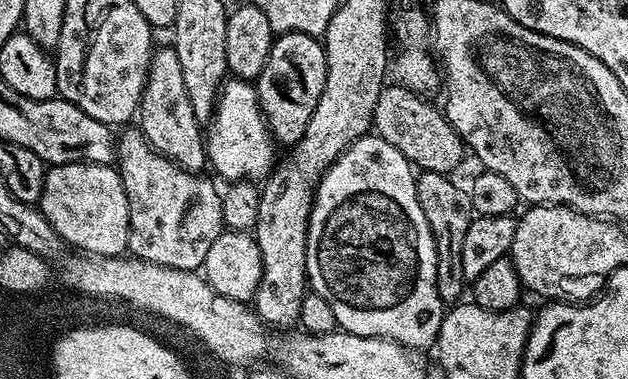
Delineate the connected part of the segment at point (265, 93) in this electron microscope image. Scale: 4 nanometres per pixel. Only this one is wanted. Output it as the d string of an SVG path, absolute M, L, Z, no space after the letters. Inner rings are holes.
M284 32L275 39L256 87L262 115L281 143L282 140L287 146L298 143L312 118L312 110L316 110L316 102L320 102L320 94L324 94L325 81L326 49L319 37L303 32Z

